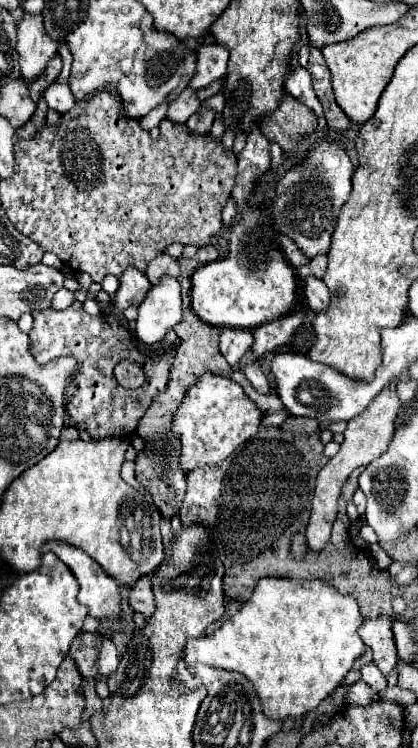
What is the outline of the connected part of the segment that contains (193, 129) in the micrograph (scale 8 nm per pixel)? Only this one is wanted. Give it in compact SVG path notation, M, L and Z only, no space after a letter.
M199 110L187 120L187 128L195 136L207 136L213 120L215 120L215 114L211 110Z

